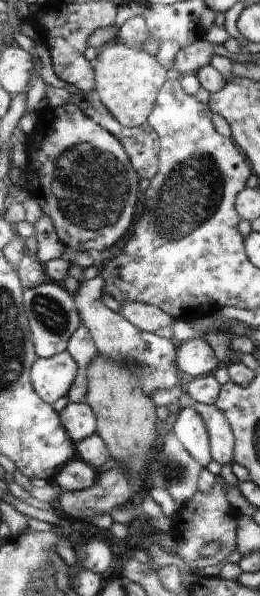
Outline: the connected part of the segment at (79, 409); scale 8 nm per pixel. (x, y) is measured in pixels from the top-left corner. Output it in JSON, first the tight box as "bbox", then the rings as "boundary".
{"bbox":[61,402,98,443],"boundary":[[[70,402],[61,415],[70,438],[73,438],[76,443],[95,435],[95,433],[98,434],[98,415],[95,414],[91,405]]]}

